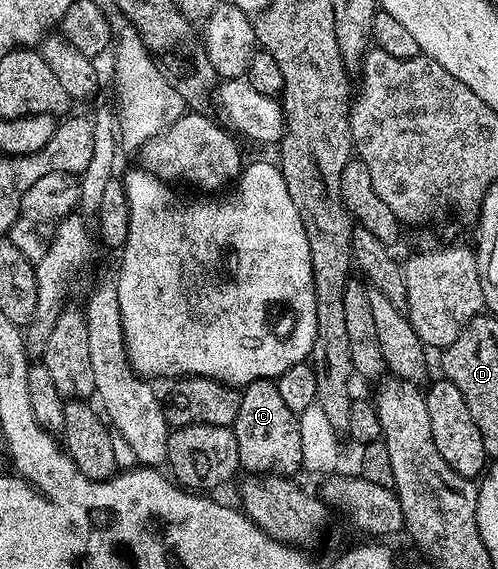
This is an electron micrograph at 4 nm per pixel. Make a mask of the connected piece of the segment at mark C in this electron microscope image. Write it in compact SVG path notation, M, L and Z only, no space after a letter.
M256 380L240 389L239 414L232 424L239 446L241 468L249 474L292 477L302 471L303 445L299 443L298 413L283 403L273 380Z

